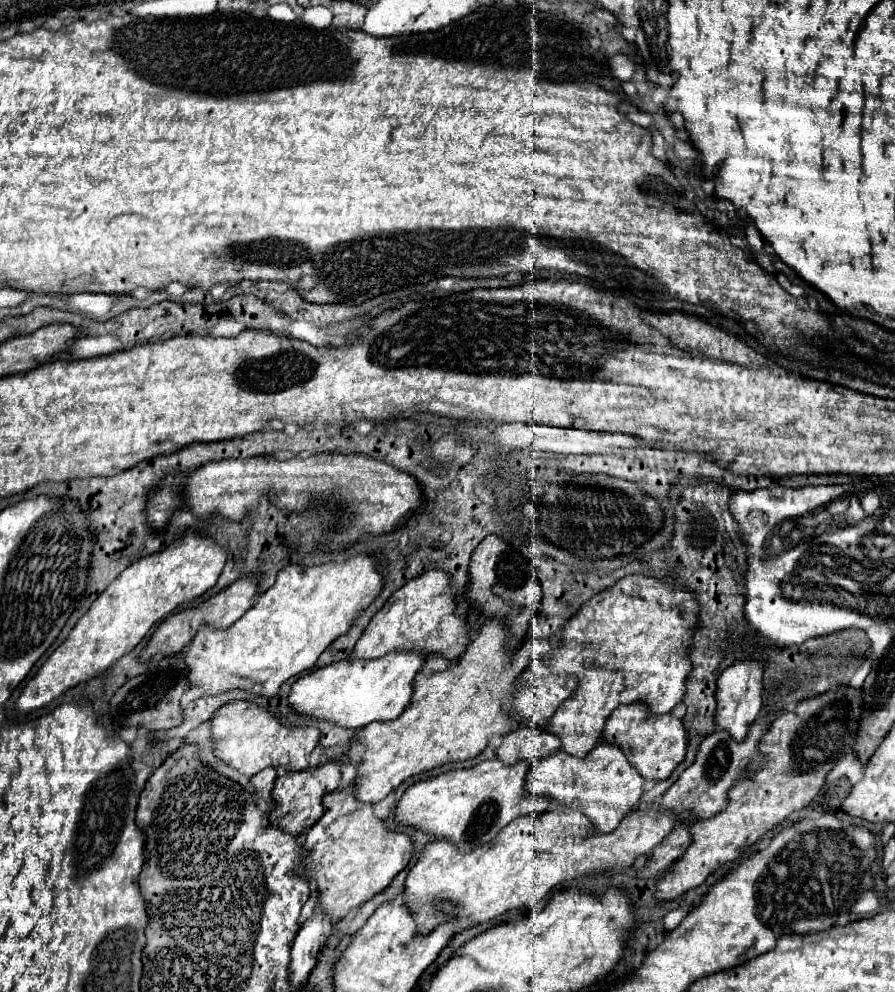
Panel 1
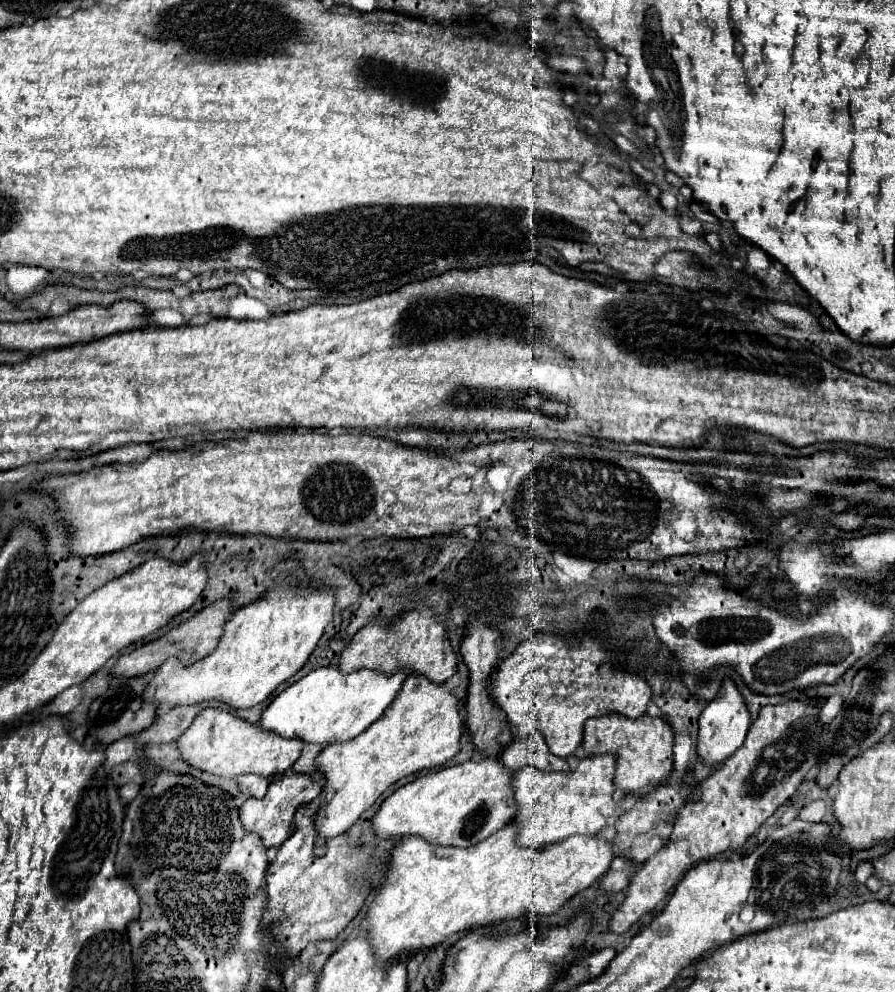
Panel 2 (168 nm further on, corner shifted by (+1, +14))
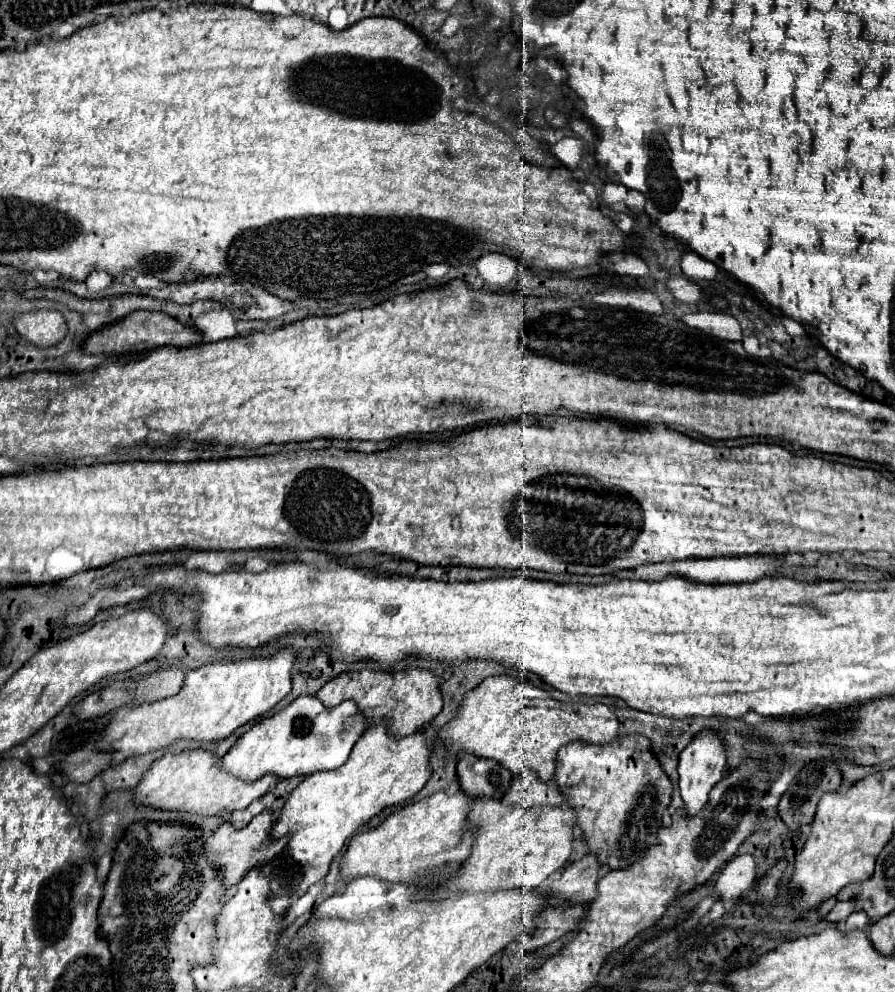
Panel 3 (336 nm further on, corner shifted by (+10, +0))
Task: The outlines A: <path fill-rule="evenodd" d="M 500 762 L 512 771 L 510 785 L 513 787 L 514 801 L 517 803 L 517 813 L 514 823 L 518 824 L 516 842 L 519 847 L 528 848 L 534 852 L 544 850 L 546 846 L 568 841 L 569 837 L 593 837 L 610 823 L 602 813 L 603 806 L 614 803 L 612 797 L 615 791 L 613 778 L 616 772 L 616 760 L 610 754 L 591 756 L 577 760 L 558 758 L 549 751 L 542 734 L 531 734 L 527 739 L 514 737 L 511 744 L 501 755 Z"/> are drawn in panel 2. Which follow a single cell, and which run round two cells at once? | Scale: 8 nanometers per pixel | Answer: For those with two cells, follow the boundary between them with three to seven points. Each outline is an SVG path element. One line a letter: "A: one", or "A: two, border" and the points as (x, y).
A: two, border (578, 760), (576, 767), (570, 772), (549, 772), (530, 765), (512, 771)

